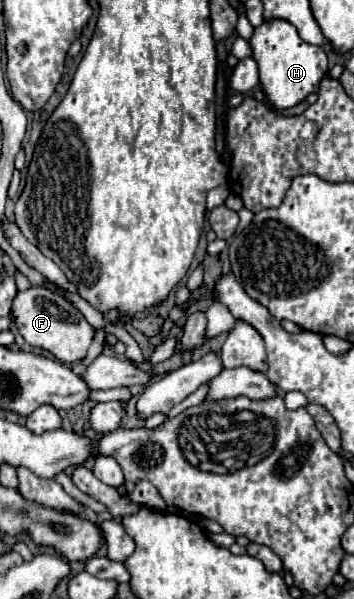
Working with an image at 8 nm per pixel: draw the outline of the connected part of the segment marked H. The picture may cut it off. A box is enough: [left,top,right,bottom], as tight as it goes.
[249,19,327,109]

